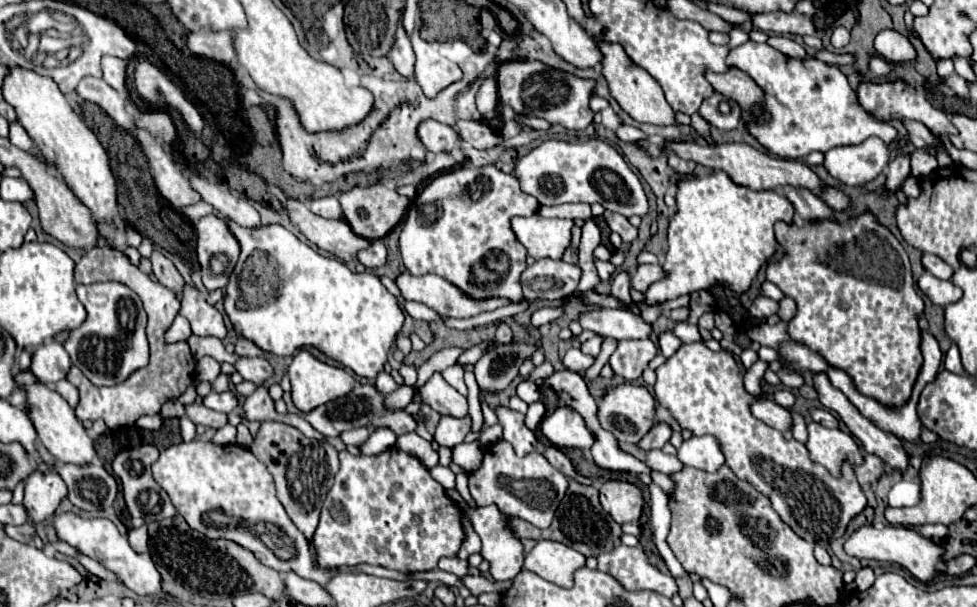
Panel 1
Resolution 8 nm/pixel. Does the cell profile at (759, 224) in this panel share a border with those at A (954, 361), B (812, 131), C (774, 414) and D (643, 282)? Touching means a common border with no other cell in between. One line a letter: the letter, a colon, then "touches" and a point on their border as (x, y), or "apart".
A: apart
B: apart
C: apart
D: touches (658, 280)

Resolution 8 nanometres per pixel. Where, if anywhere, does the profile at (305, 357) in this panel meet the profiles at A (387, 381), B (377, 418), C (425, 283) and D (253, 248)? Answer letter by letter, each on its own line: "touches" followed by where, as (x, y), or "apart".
A: apart
B: touches (333, 398)
C: apart
D: touches (350, 371)

